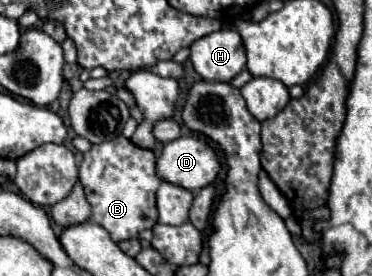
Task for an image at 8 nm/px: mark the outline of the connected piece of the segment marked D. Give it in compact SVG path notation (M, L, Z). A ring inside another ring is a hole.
M176 138L164 144L156 156L158 178L190 192L212 184L218 170L220 162L214 150L198 138Z

